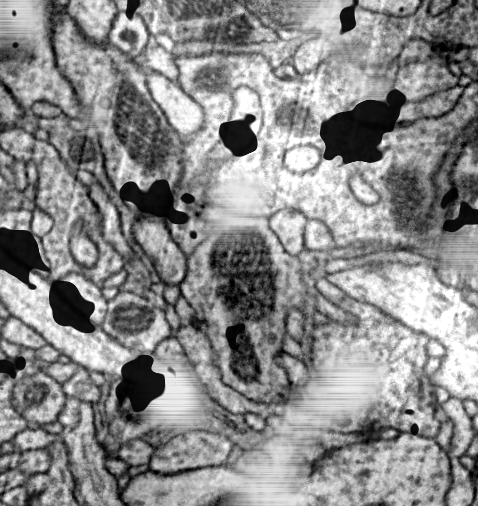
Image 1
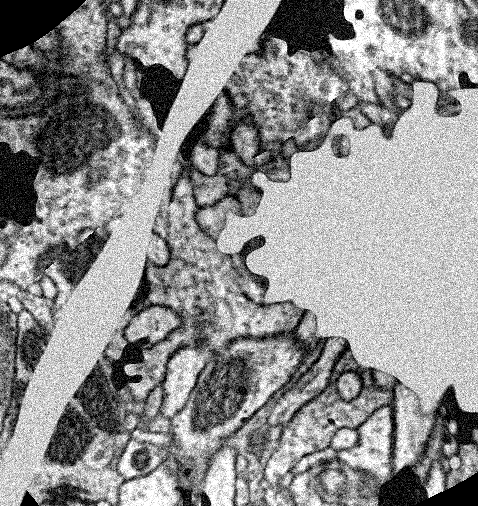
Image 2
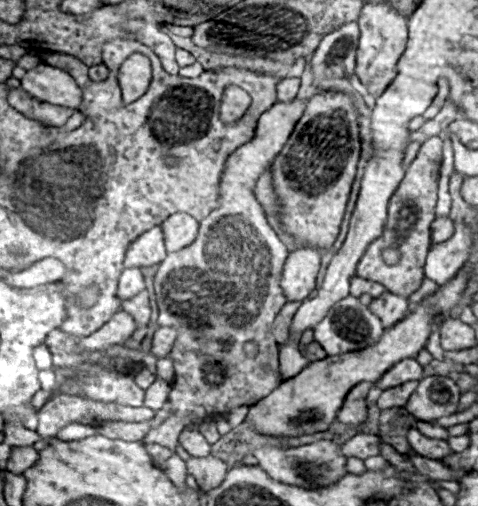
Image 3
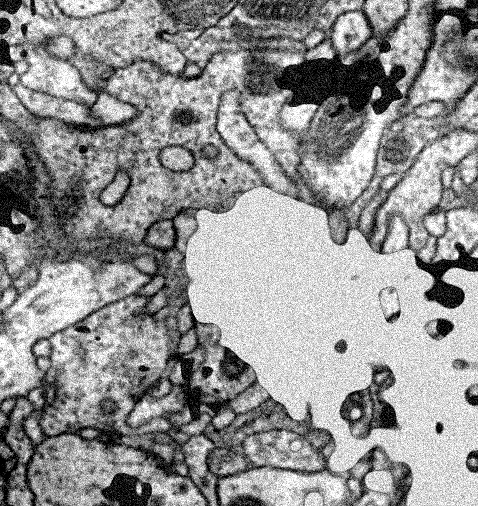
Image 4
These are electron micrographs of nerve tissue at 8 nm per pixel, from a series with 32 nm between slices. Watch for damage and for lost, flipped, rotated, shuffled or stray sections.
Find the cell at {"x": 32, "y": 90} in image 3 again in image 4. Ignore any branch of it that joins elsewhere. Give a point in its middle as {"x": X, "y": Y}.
{"x": 59, "y": 79}

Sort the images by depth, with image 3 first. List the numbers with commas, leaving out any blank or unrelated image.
3, 2, 1, 4

